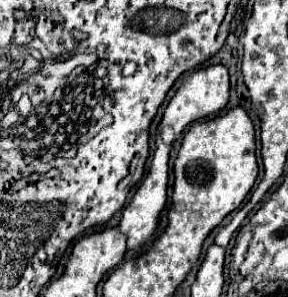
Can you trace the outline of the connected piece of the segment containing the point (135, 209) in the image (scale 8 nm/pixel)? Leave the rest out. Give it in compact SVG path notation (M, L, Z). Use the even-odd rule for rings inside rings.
M161 139L155 141L155 153L153 153L153 161L149 167L149 173L145 175L143 183L139 185L139 189L135 191L133 199L129 201L129 205L123 209L121 221L119 221L119 229L121 233L127 235L127 247L129 249L137 249L139 245L143 245L157 229L157 221L159 221L159 213L163 211L165 203L167 203L167 179L169 179L169 151L171 145L165 145Z

